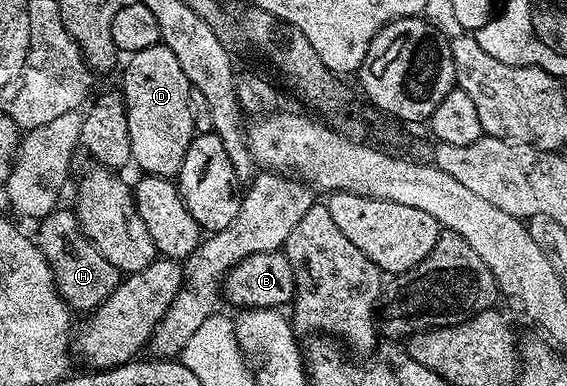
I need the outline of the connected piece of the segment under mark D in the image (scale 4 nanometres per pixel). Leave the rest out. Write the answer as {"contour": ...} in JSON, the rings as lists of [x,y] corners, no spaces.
{"contour":[[[160,45],[141,49],[128,59],[131,60],[123,75],[121,91],[127,101],[134,166],[139,166],[140,172],[149,175],[178,176],[181,161],[185,161],[185,153],[197,134],[189,109],[189,97],[193,90],[191,83],[168,47]]]}

